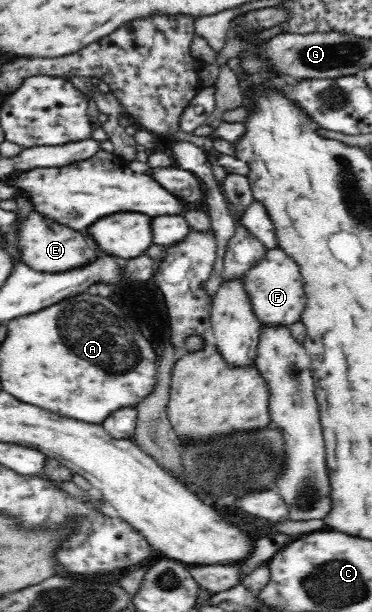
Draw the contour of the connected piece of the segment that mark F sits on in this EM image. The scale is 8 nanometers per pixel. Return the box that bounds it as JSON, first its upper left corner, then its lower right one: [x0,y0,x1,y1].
[242,246,306,325]

